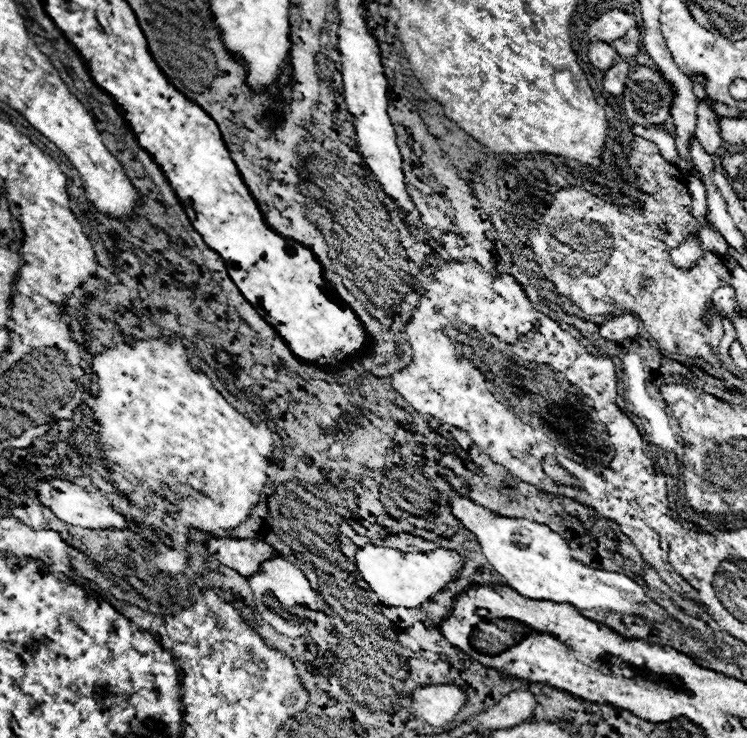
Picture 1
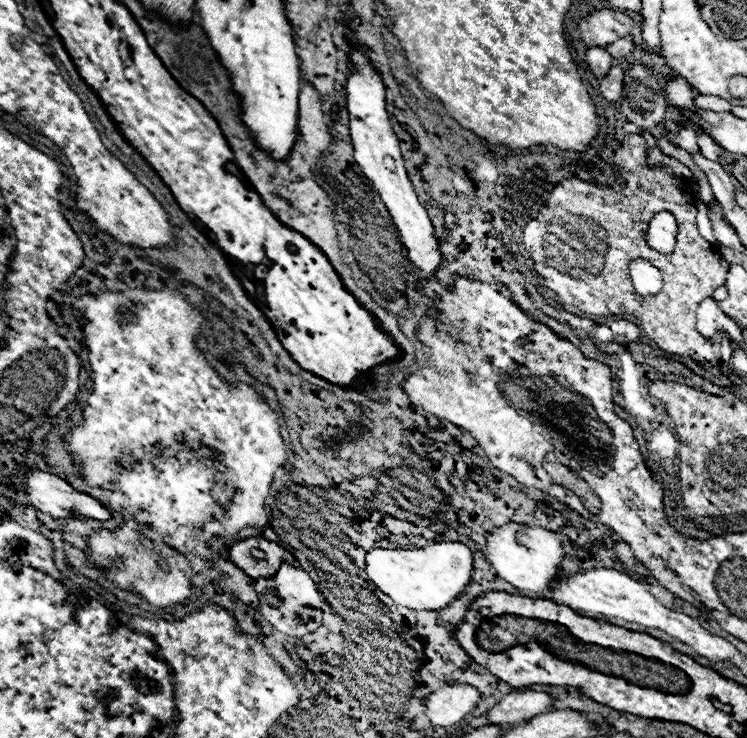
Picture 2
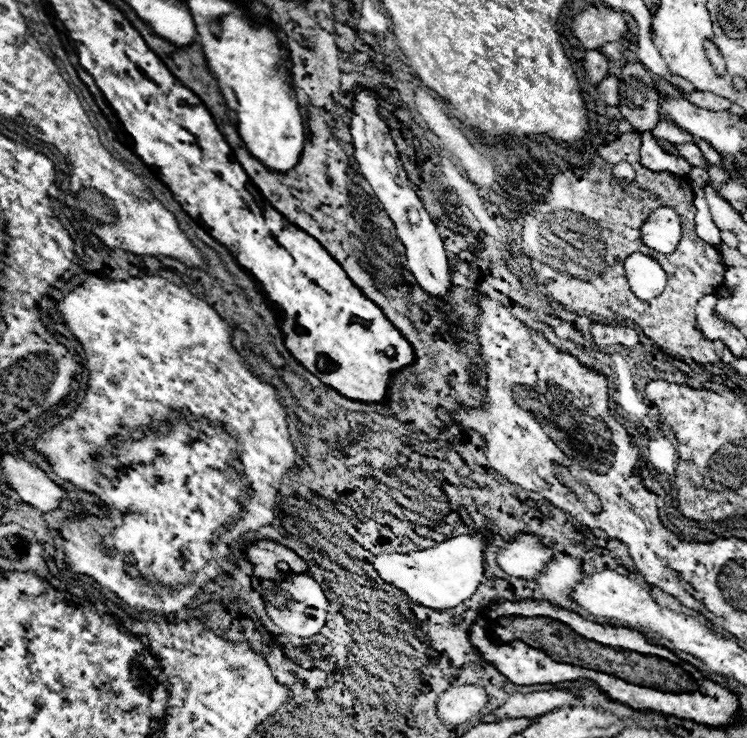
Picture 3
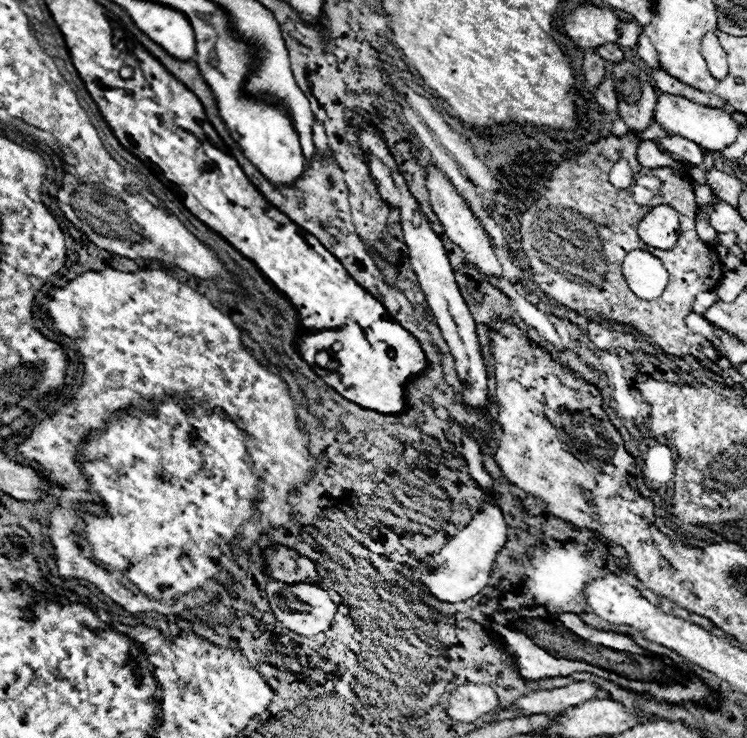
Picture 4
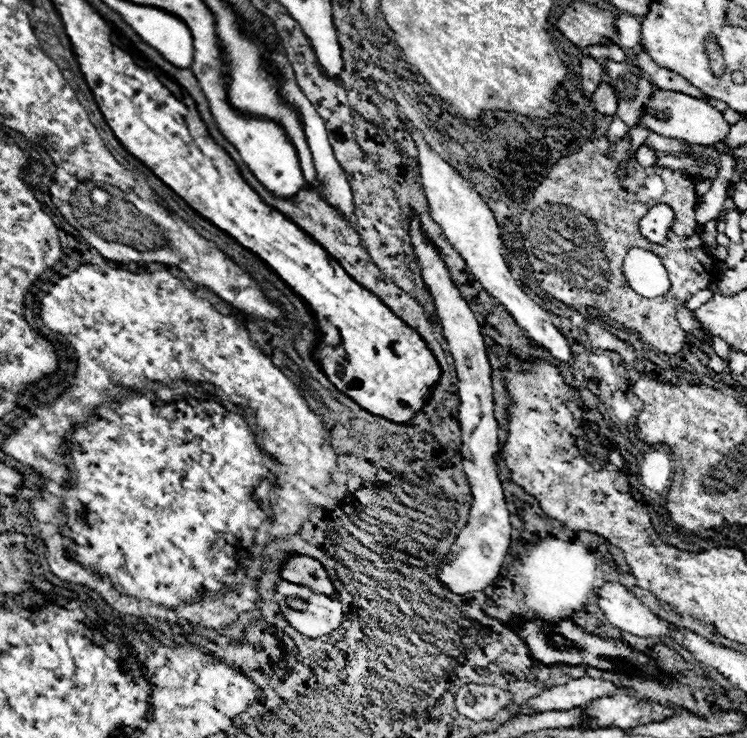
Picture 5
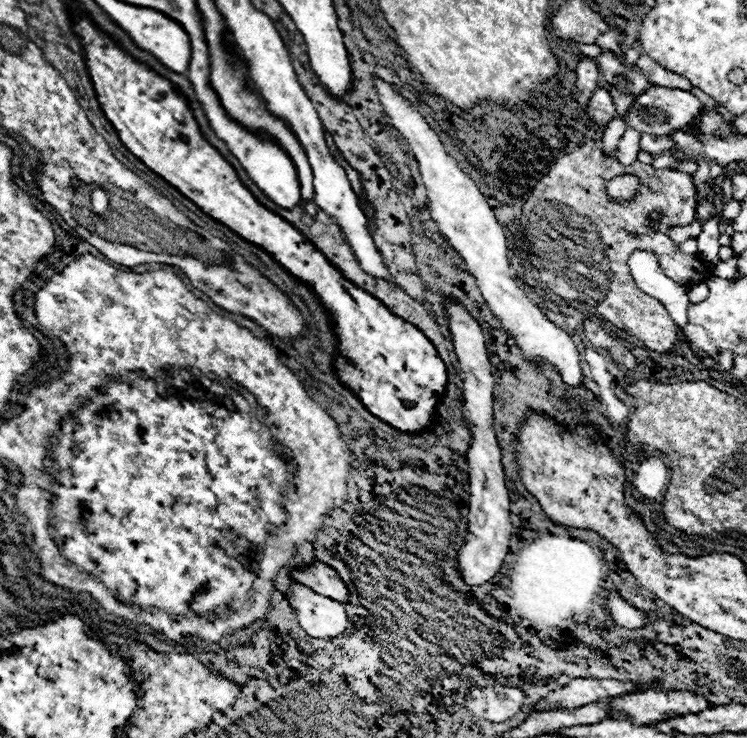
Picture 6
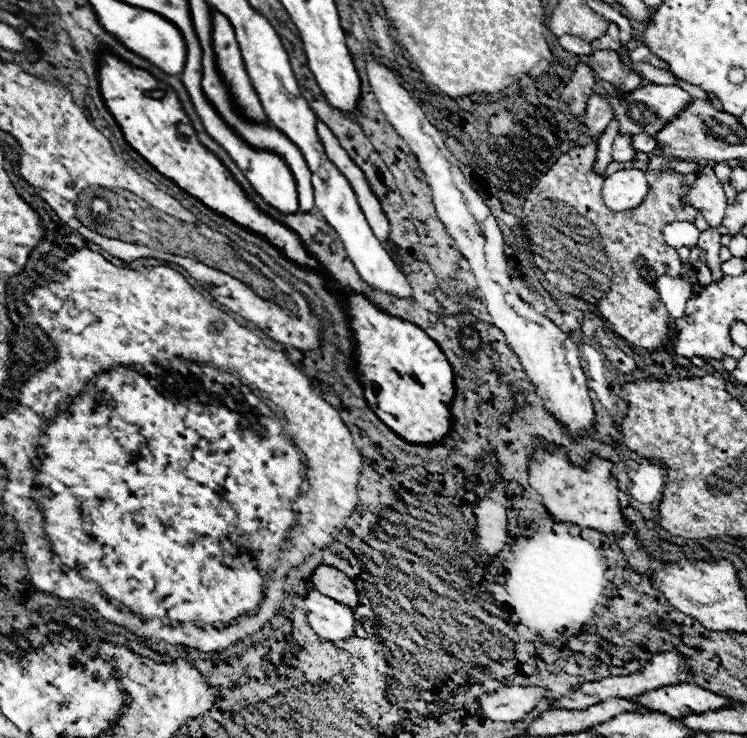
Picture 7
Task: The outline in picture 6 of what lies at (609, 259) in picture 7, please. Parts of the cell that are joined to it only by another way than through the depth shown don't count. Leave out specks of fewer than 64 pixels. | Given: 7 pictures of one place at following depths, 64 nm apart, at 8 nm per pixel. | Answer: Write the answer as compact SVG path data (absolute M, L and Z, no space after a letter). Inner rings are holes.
M586 142L584 146L564 154L556 160L550 172L536 184L528 204L532 208L540 208L550 228L564 234L574 244L582 244L582 256L576 260L580 268L580 280L584 282L584 302L594 306L598 314L628 334L634 342L650 350L672 350L672 346L680 340L680 328L670 318L668 310L660 300L644 294L630 276L628 258L634 250L652 252L664 270L664 274L680 284L692 288L700 284L706 276L706 266L696 256L684 256L678 246L668 238L666 230L672 224L690 224L696 216L696 188L690 174L678 170L654 170L652 166L644 166L634 162L630 166L622 166L616 158L604 160L596 142ZM624 172L654 172L646 174L646 184L650 180L660 180L660 190L646 190L636 200L618 206L612 202L604 190L604 184L618 174ZM652 212L660 212L660 226L650 228L648 218Z

